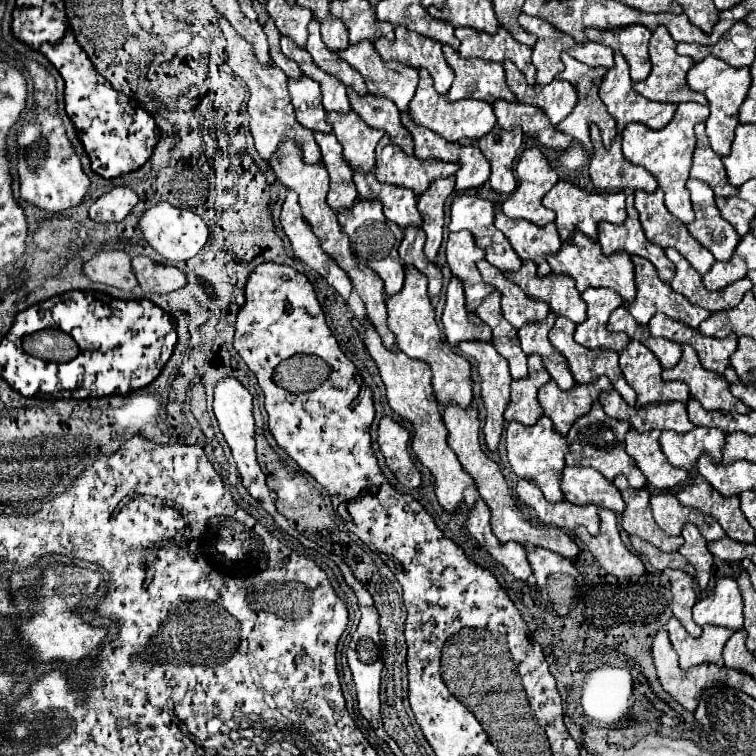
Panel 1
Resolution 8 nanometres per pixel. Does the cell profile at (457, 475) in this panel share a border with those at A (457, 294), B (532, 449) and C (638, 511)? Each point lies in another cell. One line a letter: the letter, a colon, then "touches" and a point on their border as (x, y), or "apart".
A: apart
B: apart
C: apart

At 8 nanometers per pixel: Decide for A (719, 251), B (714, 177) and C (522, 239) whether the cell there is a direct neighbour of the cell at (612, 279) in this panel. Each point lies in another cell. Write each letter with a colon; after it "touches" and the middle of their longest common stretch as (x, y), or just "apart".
A: apart
B: apart
C: touches (550, 253)

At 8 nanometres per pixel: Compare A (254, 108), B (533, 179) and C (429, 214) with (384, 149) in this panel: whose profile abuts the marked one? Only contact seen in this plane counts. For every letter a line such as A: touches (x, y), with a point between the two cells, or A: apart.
A: apart
B: apart
C: touches (433, 180)

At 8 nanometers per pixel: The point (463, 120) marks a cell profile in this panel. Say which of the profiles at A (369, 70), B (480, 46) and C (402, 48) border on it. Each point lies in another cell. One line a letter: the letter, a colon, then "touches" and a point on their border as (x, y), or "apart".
A: touches (415, 90)
B: apart
C: touches (432, 81)

